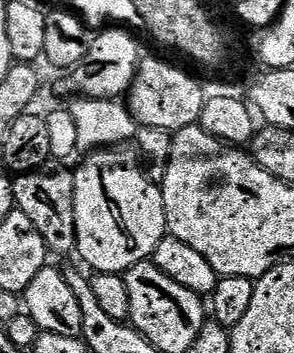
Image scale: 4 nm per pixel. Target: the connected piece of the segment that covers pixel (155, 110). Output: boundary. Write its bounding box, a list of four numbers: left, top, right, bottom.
[127,56,206,132]

